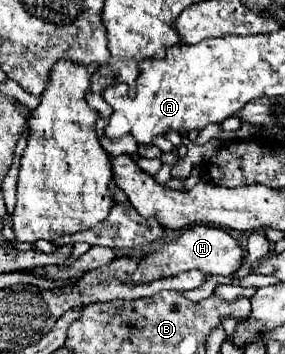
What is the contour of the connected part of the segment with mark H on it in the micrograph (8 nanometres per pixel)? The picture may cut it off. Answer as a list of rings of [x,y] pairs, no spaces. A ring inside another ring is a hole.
[[[195,226],[195,228],[185,230],[179,236],[179,240],[167,244],[163,250],[141,258],[133,274],[133,284],[149,284],[153,280],[177,276],[187,270],[199,270],[205,276],[211,276],[211,274],[231,276],[241,264],[243,264],[243,250],[231,234],[227,234],[221,228],[213,228],[213,226]]]

